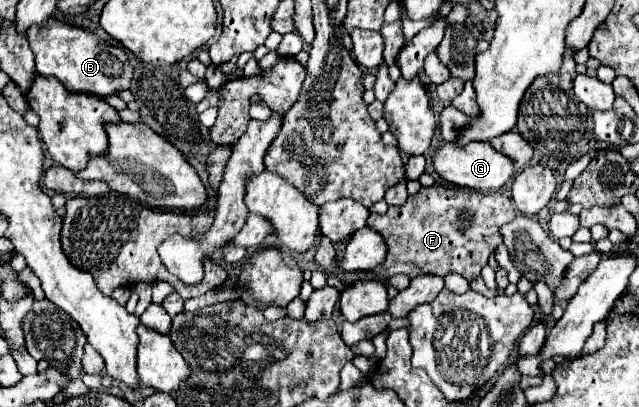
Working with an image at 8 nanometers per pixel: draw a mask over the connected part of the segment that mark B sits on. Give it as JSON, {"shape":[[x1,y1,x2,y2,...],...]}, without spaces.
{"shape":[[56,19,46,21,46,25,32,25,26,35,36,55,36,71,42,77,56,77,68,91,110,97,114,93,130,89,132,65,120,45,112,45,94,33]]}

